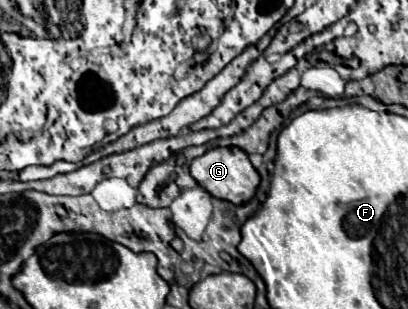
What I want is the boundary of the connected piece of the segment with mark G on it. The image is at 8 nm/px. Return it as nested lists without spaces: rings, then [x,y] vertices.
[[[216,147],[206,151],[202,157],[196,157],[190,163],[190,175],[198,181],[200,187],[204,187],[212,197],[230,201],[234,205],[242,205],[246,201],[252,199],[252,195],[256,193],[256,187],[260,183],[260,175],[258,171],[252,167],[252,163],[248,161],[248,155],[244,151],[240,151],[238,147]]]

